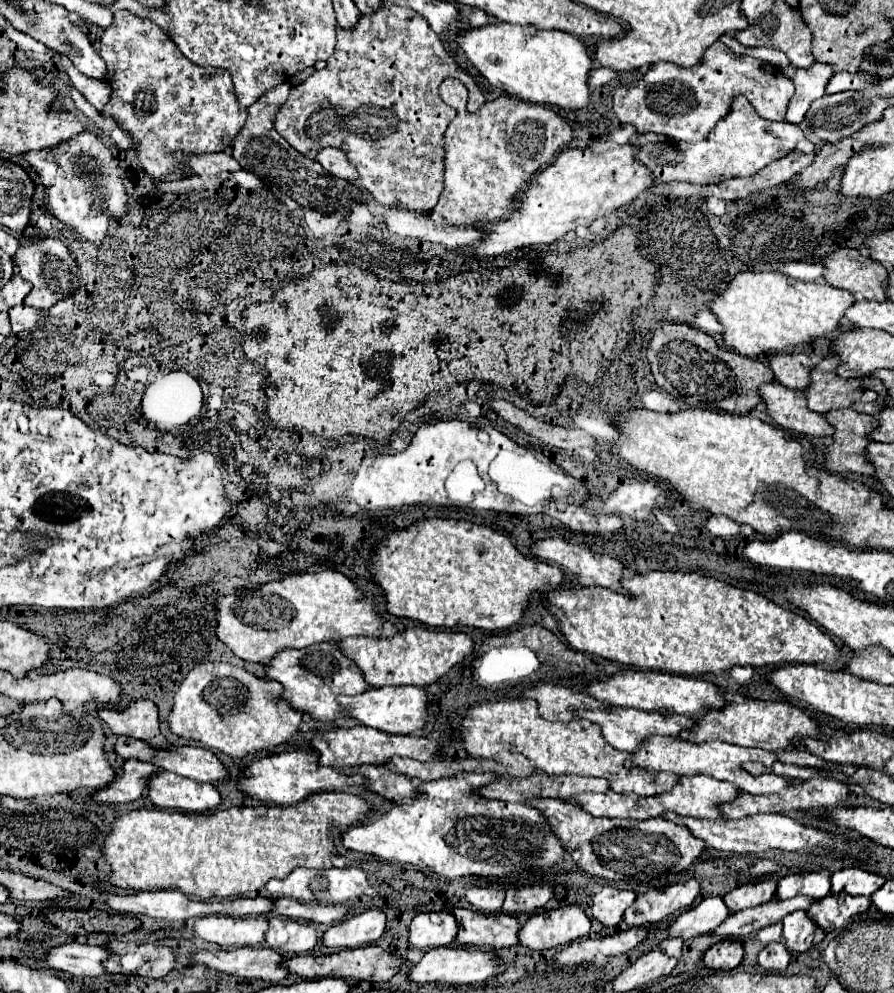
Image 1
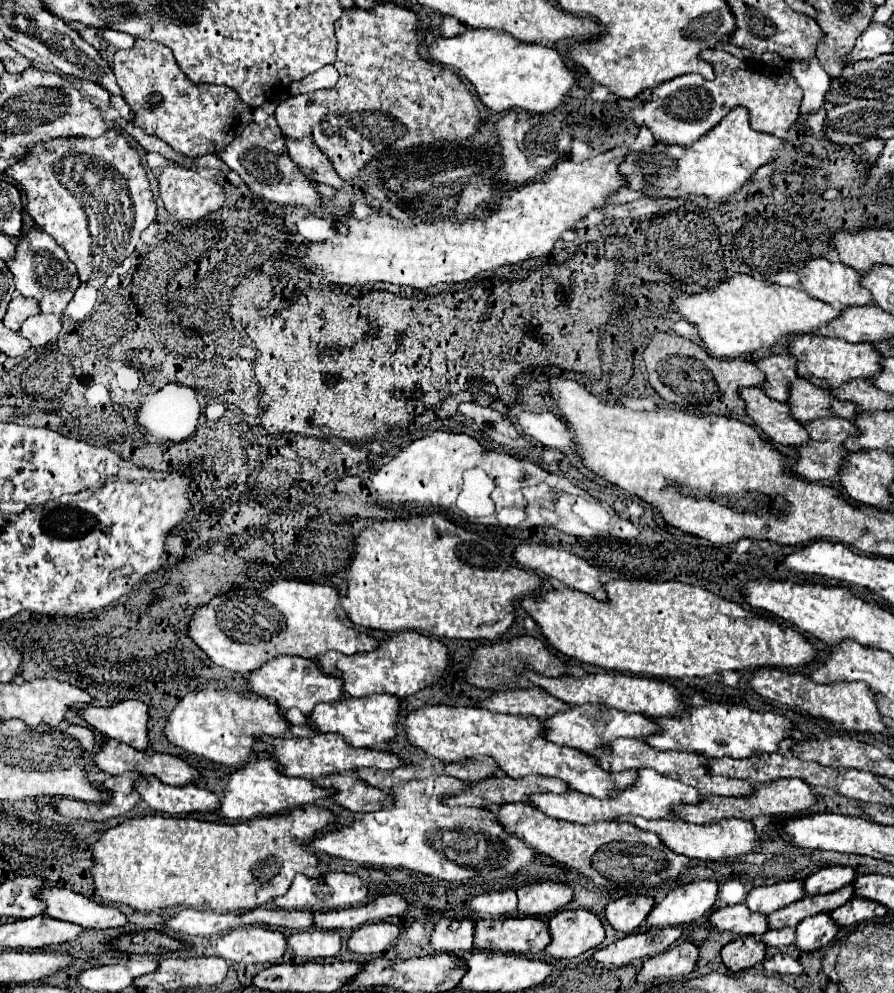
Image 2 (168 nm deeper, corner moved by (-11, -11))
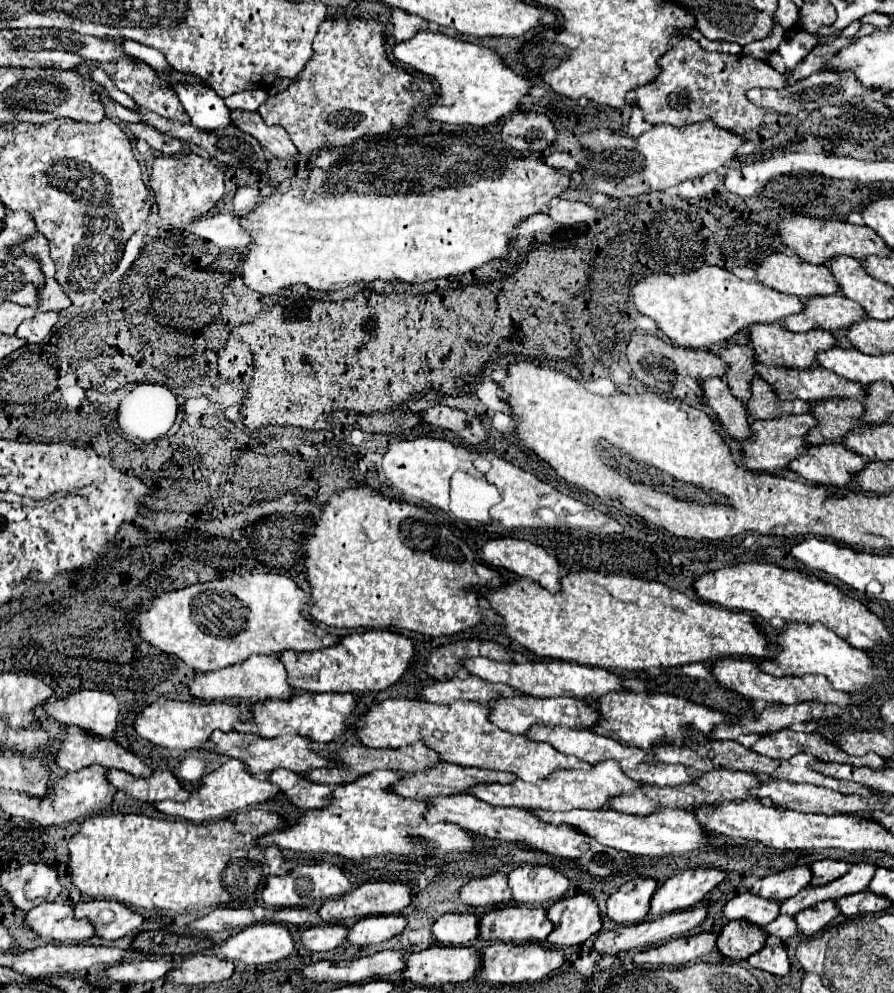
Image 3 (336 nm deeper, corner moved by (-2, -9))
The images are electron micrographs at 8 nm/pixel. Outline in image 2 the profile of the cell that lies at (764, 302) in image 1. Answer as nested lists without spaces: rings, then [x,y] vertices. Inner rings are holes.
[[[733,274],[729,280],[701,292],[679,294],[671,300],[671,308],[697,328],[701,344],[719,358],[739,358],[757,350],[767,350],[793,334],[817,332],[817,328],[827,326],[841,312],[839,308],[807,296],[799,288],[779,286],[747,274]]]

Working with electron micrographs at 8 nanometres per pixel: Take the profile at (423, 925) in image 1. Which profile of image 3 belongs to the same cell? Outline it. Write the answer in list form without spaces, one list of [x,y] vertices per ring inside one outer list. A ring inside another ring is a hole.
[[[444,914],[434,926],[432,934],[440,944],[462,946],[478,936],[478,916],[474,914]]]

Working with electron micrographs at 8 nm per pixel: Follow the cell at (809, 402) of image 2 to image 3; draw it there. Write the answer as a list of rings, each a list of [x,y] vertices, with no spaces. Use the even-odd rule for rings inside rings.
[[[756,376],[752,380],[752,398],[748,400],[748,412],[752,418],[756,420],[770,420],[770,418],[778,418],[782,414],[790,414],[790,412],[812,412],[814,404],[812,402],[784,402],[778,398],[778,394],[774,394],[774,390],[770,390],[770,384],[766,380],[762,380],[760,376]]]

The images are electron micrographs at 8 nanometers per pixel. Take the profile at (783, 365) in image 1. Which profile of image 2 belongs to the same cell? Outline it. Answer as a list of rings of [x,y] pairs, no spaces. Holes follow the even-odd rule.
[[[773,354],[773,356],[763,356],[761,360],[757,358],[755,362],[763,374],[765,382],[761,384],[761,390],[777,402],[787,400],[787,384],[797,378],[795,372],[795,358],[791,354]]]

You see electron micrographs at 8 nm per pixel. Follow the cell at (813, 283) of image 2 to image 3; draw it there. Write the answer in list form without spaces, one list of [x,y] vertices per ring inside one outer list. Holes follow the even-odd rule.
[[[770,254],[764,258],[758,268],[758,282],[804,300],[840,292],[828,266],[802,262],[796,254]]]

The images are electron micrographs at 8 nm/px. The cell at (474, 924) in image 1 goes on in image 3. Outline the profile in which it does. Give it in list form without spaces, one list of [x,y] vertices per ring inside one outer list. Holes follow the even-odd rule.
[[[504,906],[486,912],[480,920],[478,940],[498,940],[508,944],[544,942],[552,932],[552,924],[542,908]]]

